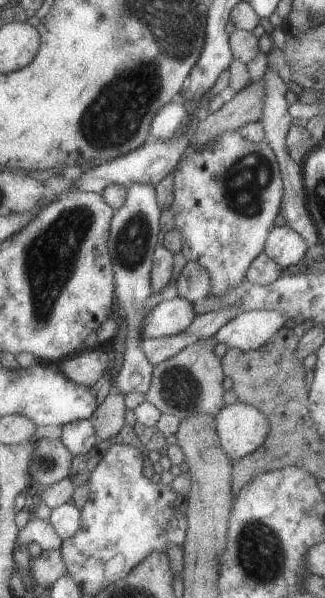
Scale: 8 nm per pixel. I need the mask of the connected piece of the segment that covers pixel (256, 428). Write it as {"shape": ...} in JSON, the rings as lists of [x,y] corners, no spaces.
{"shape":[[[236,401],[213,416],[221,449],[233,461],[259,447],[270,430],[268,419],[255,405]]]}

